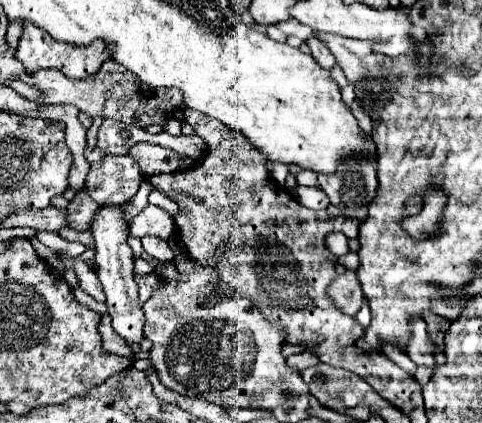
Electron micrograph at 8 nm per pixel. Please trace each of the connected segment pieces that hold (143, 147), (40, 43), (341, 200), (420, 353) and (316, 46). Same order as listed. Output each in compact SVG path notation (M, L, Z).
M138 143L130 149L128 155L138 163L144 181L150 179L152 175L174 173L180 167L180 155L176 151L152 143Z
M26 23L24 25L24 33L20 37L20 43L18 43L18 61L24 63L26 71L40 71L40 69L58 69L62 71L64 75L68 77L74 77L74 79L86 79L90 75L94 75L102 63L106 59L110 59L110 49L108 45L102 41L102 39L96 39L94 43L90 45L70 45L70 43L62 43L62 41L56 41L52 39L50 35L46 35L46 31L38 29L34 23Z
M360 157L342 159L342 167L338 167L338 175L320 175L320 189L330 197L332 205L340 209L344 217L356 217L364 221L368 217L370 193L376 195L378 179L376 167L372 163L362 161Z
M414 319L410 325L412 337L408 339L408 349L406 353L416 361L424 363L426 367L436 367L434 361L434 347L428 343L428 333L426 333L426 323L424 319Z
M314 35L306 41L308 45L310 45L310 49L312 49L312 55L314 55L314 59L322 65L322 67L326 67L326 69L330 69L332 65L334 65L334 55L330 53L330 49L320 41L320 39L316 39Z

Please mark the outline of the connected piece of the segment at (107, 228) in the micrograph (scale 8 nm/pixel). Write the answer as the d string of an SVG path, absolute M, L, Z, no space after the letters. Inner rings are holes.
M104 205L96 211L90 231L96 239L96 273L106 293L106 305L108 313L112 317L112 327L126 343L138 343L142 339L142 327L144 327L144 313L138 301L138 285L134 281L134 259L132 249L126 243L130 225L124 219L122 205Z

